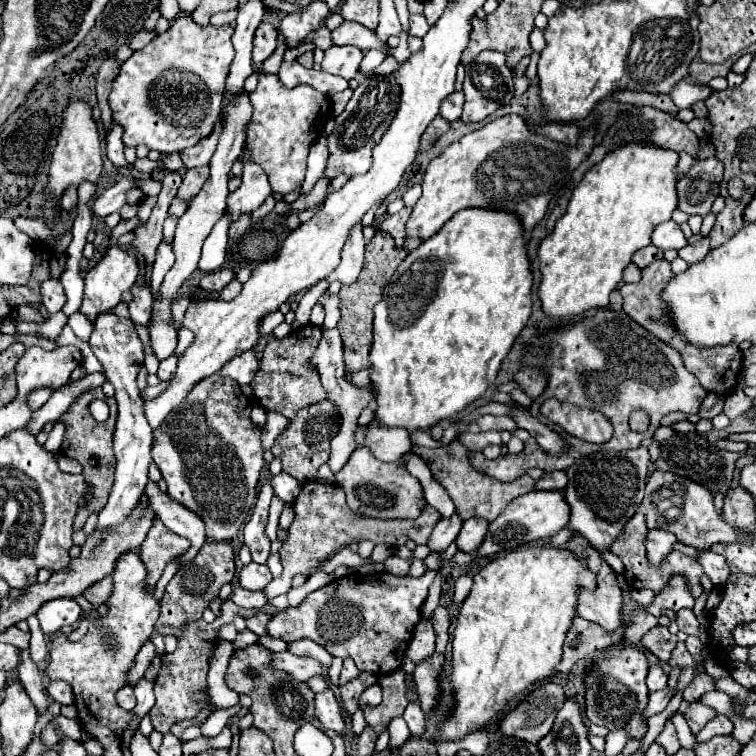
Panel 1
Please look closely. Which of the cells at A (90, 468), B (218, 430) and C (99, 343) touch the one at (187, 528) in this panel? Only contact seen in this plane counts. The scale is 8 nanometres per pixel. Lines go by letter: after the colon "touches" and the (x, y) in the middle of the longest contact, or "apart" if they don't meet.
A: apart
B: touches (190, 510)
C: touches (145, 488)

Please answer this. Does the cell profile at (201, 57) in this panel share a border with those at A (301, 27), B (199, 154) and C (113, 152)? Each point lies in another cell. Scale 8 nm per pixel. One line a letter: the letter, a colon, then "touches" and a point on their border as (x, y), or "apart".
A: apart
B: touches (202, 139)
C: touches (123, 130)

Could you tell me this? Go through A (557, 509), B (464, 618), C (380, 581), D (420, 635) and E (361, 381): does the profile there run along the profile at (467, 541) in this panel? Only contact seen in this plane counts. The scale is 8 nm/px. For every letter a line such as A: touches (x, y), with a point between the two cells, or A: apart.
A: touches (483, 537)
B: apart
C: apart
D: apart
E: apart

